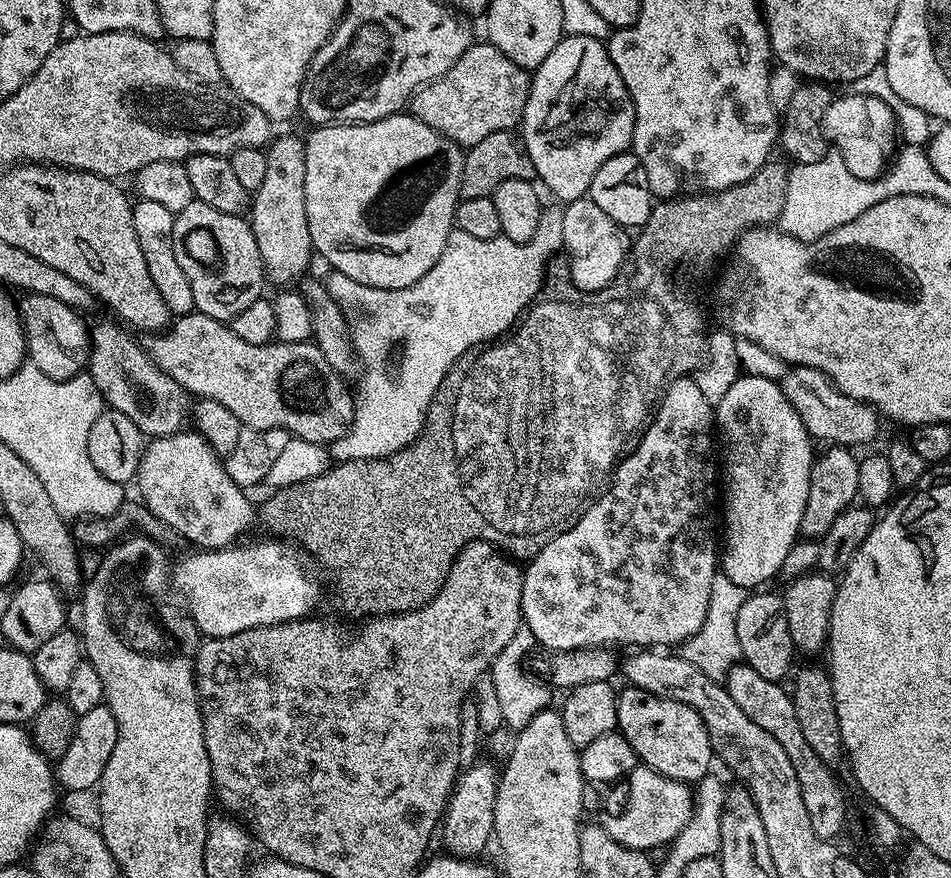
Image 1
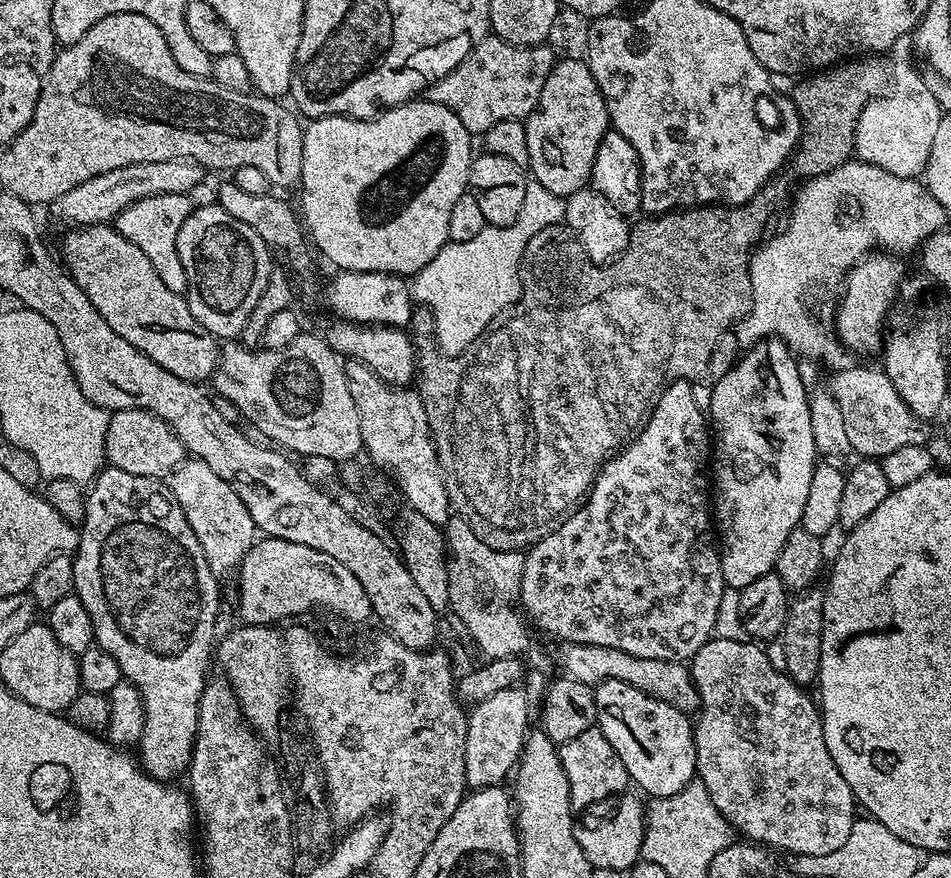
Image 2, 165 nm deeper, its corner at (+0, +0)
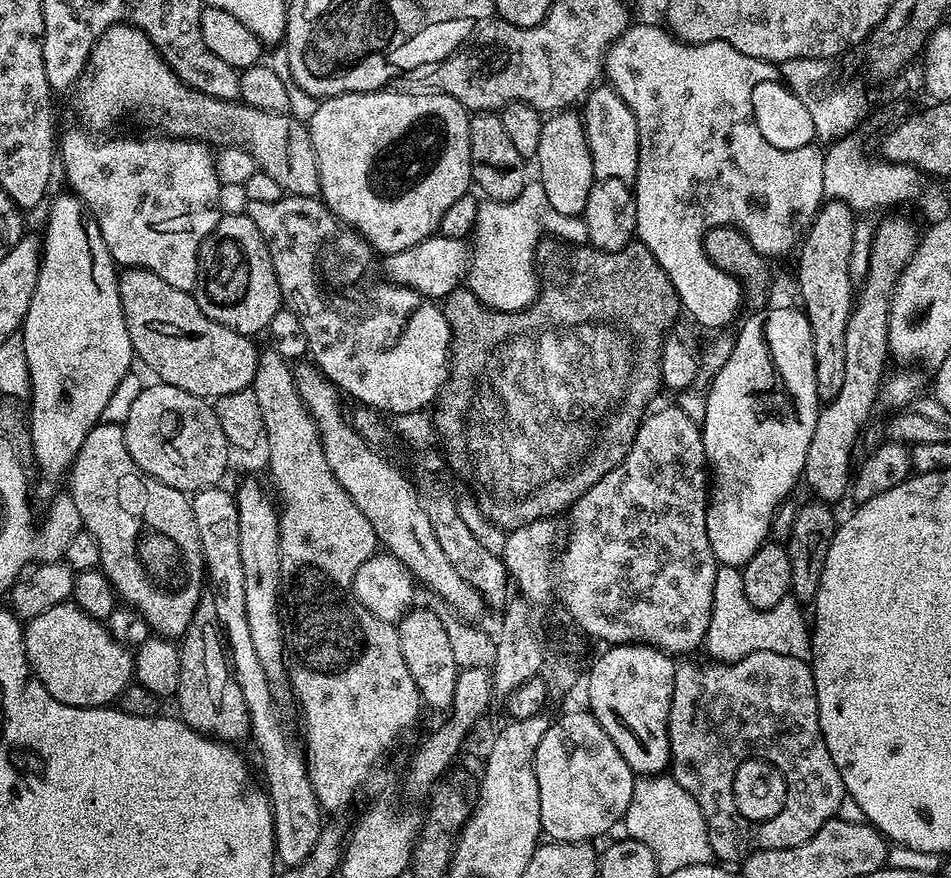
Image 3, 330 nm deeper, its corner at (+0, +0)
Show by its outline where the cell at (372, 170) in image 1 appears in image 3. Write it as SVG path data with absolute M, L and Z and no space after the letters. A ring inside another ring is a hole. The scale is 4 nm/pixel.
M381 90L378 92L347 92L337 96L321 99L314 112L314 116L307 122L310 142L314 146L314 154L318 158L318 174L320 175L319 199L329 208L341 225L351 231L359 232L373 253L393 256L398 250L406 250L428 236L433 235L440 227L442 214L458 198L469 195L473 187L472 182L472 155L470 154L470 113L454 98L441 92L401 92L399 90Z

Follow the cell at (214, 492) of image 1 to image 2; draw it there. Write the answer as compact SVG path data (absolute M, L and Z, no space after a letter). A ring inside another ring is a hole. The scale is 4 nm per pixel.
M195 458L185 459L174 469L170 487L174 498L178 498L178 506L182 506L182 514L186 514L186 522L190 522L190 530L194 530L194 538L198 538L210 562L212 573L224 578L231 568L232 571L239 569L245 554L258 539L258 529L254 518L250 518L250 510L246 510L246 502L242 502L236 491L222 482L206 462Z

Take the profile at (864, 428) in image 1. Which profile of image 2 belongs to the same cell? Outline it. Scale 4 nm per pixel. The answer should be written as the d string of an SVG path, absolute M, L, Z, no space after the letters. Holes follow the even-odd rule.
M857 366L835 373L831 379L830 391L834 402L838 402L846 426L846 438L850 438L850 446L857 457L882 458L901 446L929 443L929 425L919 420L906 406L906 402L902 402L902 394L894 390L894 382L890 382L883 367Z

